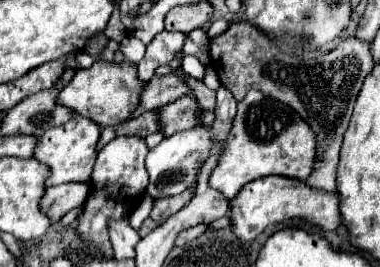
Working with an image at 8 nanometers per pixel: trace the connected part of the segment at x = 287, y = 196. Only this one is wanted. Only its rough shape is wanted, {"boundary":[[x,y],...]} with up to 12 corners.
{"boundary":[[269,176],[229,202],[233,234],[255,240],[267,226],[305,218],[341,224],[337,194]]}

